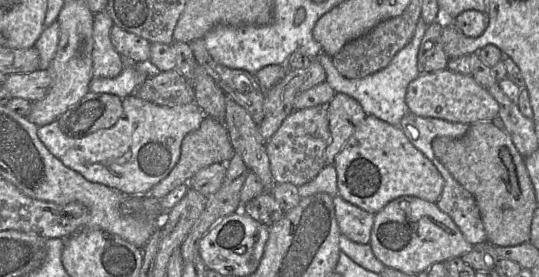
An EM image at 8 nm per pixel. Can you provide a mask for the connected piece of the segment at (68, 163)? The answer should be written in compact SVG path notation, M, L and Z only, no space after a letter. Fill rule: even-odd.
M148 59L141 63L126 62L116 77L92 78L90 92L114 94L123 99L123 113L115 125L75 138L65 134L55 120L38 127L40 141L66 167L80 173L90 182L117 189L126 196L150 193L178 162L185 136L197 130L206 118L195 102L164 106L146 101L135 93L146 78L160 72Z

